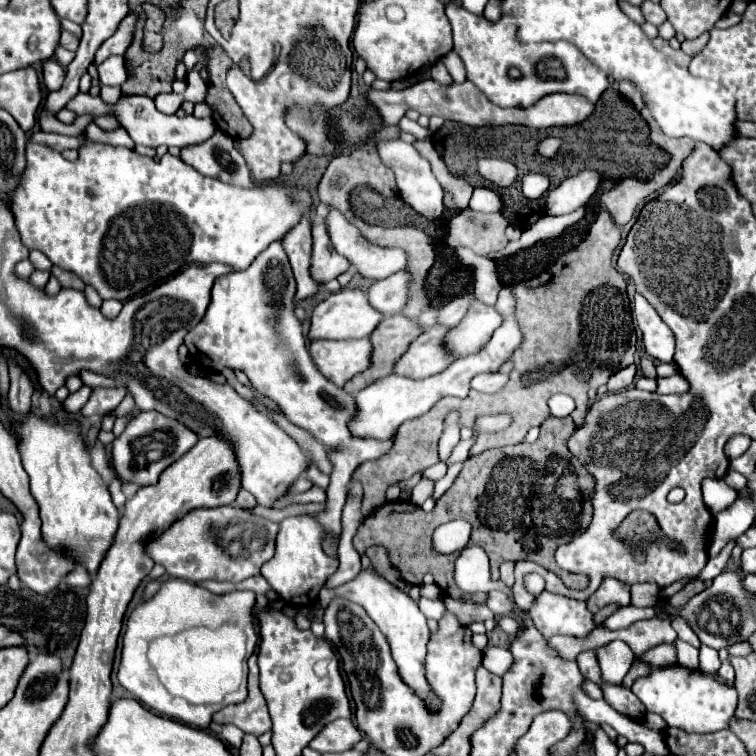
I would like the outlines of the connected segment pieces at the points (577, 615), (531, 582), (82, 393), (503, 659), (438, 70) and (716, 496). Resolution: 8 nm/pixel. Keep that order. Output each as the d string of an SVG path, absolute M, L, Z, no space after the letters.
M546 590L534 600L530 616L546 638L554 634L586 638L596 628L594 614L588 612L586 602Z
M526 574L526 576L524 576L524 586L526 586L526 590L528 590L530 594L538 596L538 594L544 590L544 578L538 576L538 574Z
M82 386L78 392L70 394L70 396L62 402L64 412L66 412L66 414L78 414L78 412L80 412L80 408L82 408L82 406L86 404L86 400L90 398L90 392L92 392L92 388Z
M488 646L482 650L482 666L492 674L502 676L510 668L510 664L512 664L510 650L500 646Z
M438 60L430 70L432 70L432 78L434 78L436 82L440 82L440 84L452 84L452 82L454 82L442 60Z
M706 478L702 482L702 494L704 494L704 504L716 516L716 512L724 512L724 508L730 508L736 502L736 492L722 480L710 480Z

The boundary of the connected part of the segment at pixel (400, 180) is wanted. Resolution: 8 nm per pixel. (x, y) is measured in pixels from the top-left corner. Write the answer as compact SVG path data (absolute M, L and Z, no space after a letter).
M386 140L386 142L378 142L378 152L382 162L394 170L396 174L396 184L398 184L398 192L402 196L402 200L406 204L410 204L418 214L426 216L428 220L436 220L444 216L444 206L442 206L442 198L440 198L440 184L436 182L432 170L430 170L430 162L420 156L420 152L412 152L414 146L406 144L402 140Z

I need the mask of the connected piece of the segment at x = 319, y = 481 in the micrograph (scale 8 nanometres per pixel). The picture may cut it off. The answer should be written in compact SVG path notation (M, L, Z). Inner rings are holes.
M310 464L310 468L306 468L306 478L314 484L314 486L318 486L318 488L328 488L330 477L324 472L318 470L314 464Z

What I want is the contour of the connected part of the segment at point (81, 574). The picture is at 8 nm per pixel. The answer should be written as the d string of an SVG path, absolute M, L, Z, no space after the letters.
M76 566L74 570L70 570L66 576L64 576L64 582L70 584L70 586L88 586L90 584L90 574L86 570L82 570L80 566Z

